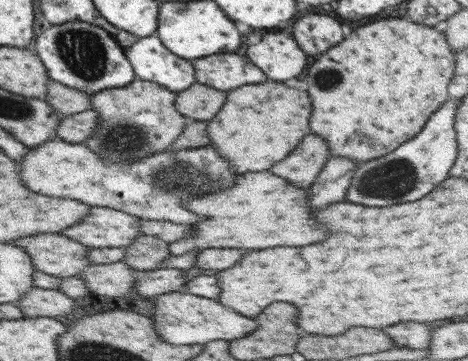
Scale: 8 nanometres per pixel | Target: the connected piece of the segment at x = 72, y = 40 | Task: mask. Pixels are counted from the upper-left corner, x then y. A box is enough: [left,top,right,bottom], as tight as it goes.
[35,21,136,95]

